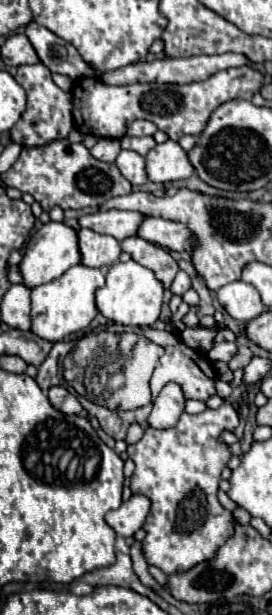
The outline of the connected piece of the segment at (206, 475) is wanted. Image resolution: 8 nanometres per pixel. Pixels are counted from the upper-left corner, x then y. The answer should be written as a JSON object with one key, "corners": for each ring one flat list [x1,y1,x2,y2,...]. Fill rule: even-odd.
{"corners":[[223,402,223,406,217,410,207,408,205,412,193,414,193,416,183,412,175,428,169,428,169,430,147,428,143,438,137,444,127,446,127,454,135,462,135,472,131,476,131,492,143,494,151,500,151,512,143,524,145,538,141,542,147,564,157,566,165,574,181,574,199,562,213,560,221,544,225,544,231,538,235,528,235,518,217,500,221,470,229,462,231,450,229,446,221,444,217,436,223,430,235,430,237,424,239,424,239,416,235,408,229,402]]}

